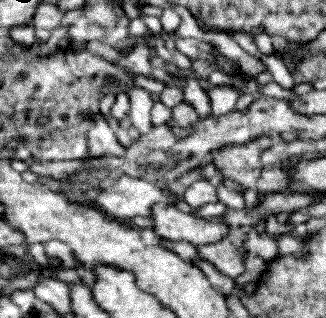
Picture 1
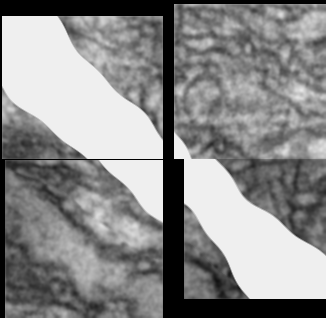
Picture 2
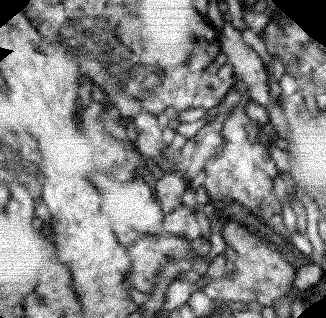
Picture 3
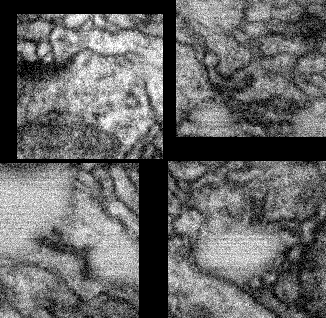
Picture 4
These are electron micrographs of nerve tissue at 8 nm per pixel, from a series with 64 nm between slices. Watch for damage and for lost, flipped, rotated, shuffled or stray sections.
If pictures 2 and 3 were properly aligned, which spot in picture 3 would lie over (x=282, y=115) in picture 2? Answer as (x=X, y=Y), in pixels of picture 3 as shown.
(x=267, y=215)

